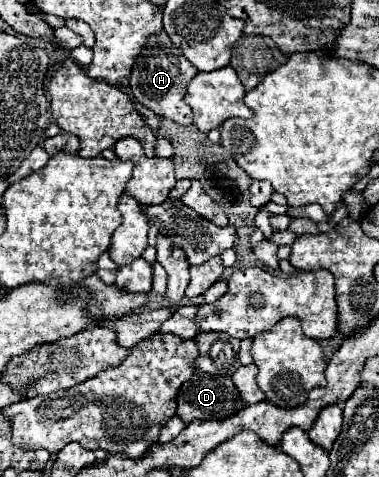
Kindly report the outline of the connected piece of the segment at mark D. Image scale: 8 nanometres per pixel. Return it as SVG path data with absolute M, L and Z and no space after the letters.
M193 373L177 393L177 417L185 423L193 419L227 419L243 407L245 401L231 377Z

